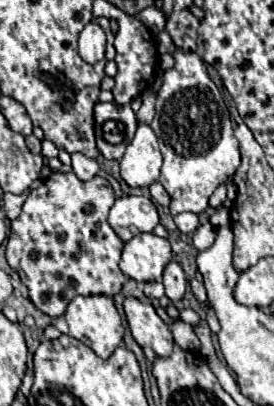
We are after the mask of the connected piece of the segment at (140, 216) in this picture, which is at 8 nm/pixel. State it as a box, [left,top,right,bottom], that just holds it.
[109,196,159,242]

